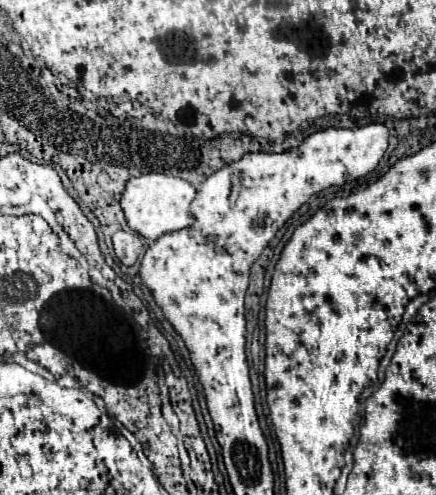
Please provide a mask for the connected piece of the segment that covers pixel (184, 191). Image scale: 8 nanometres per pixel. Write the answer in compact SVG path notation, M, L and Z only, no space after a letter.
M146 173L130 179L126 191L122 195L122 209L128 221L128 227L140 233L148 241L156 241L168 231L178 231L194 225L194 217L190 215L190 203L196 195L196 187L184 179Z

